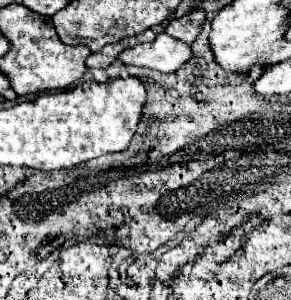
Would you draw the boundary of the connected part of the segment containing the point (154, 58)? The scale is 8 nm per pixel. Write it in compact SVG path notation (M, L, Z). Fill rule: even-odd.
M160 32L156 36L156 40L150 44L138 44L134 48L126 48L126 52L122 52L122 56L118 56L118 62L154 68L158 72L174 72L190 56L192 56L192 50L188 44Z

